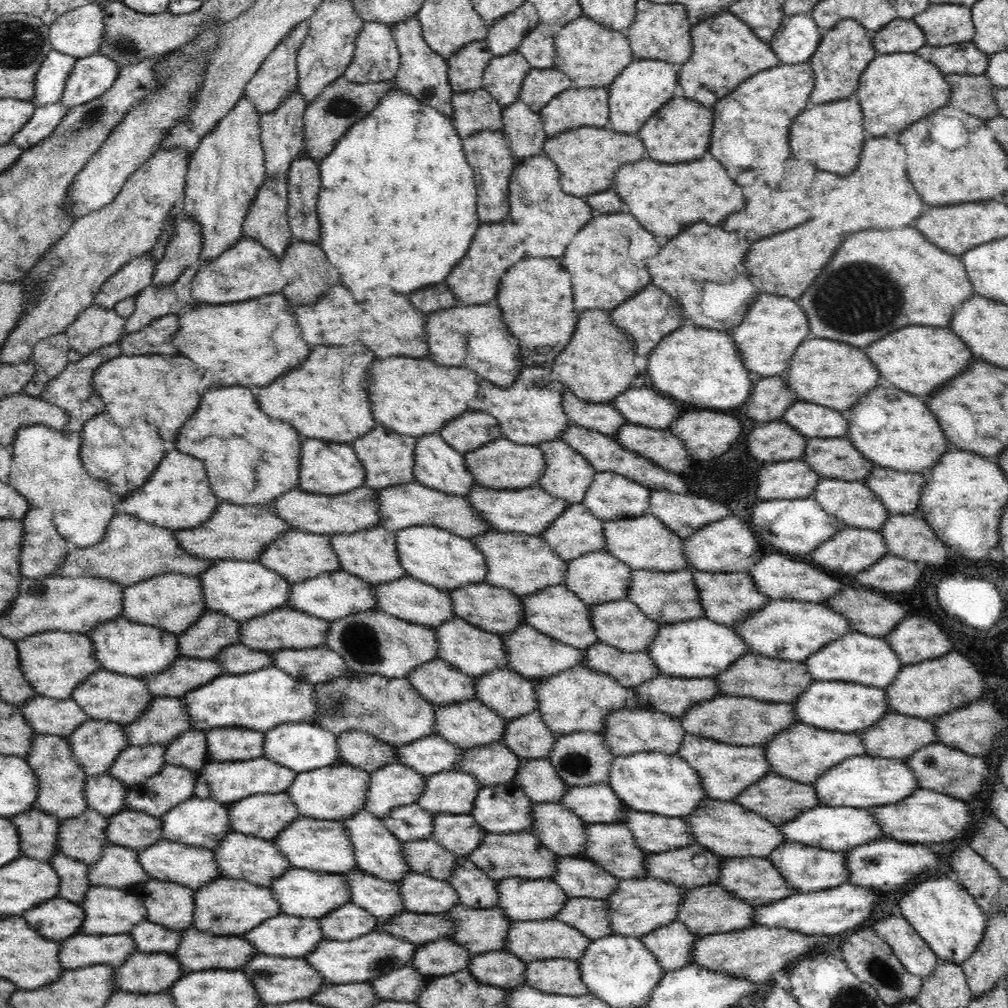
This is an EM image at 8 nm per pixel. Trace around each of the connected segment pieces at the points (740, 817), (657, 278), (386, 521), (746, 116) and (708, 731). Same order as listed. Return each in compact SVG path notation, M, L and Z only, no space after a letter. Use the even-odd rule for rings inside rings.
M704 799L703 803L689 815L683 818L689 824L689 833L693 836L696 844L706 848L716 856L720 857L766 857L780 844L786 844L784 841L779 825L772 824L769 820L762 818L759 814L752 812L748 808L744 808L741 804L734 801Z
M698 222L670 238L658 256L646 259L646 270L654 286L677 300L686 323L728 332L742 322L755 296L762 293L761 280L758 283L746 270L736 275L736 264L742 262L740 256L746 254L748 246L750 236L734 236L720 226Z
M416 482L394 485L375 491L378 495L377 510L381 516L381 526L386 530L397 531L416 525L432 525L465 539L477 537L486 531L494 531L494 528L489 528L480 513L470 506L464 496L434 490Z
M809 61L796 64L780 63L766 68L738 84L734 92L718 99L712 109L714 122L710 138L711 154L716 156L734 178L742 170L772 168L790 158L789 126L796 116L808 108L808 99L814 90L814 71Z
M719 696L712 700L704 700L688 708L679 717L682 728L688 734L702 736L724 744L752 746L767 743L780 731L785 731L796 720L796 711L791 703L772 703L742 696Z

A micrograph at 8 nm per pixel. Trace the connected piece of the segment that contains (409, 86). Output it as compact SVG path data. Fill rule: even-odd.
M418 15L392 23L390 30L400 51L400 64L394 79L396 86L403 92L414 96L420 103L436 108L445 116L452 118L454 115L452 108L454 90L451 88L448 77L448 63L424 40Z

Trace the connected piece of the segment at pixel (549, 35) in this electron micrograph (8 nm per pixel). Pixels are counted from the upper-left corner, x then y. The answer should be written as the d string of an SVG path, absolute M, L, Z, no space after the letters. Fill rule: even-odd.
M538 21L535 27L523 36L517 51L526 57L530 67L540 69L554 67L557 59L555 34L550 24Z

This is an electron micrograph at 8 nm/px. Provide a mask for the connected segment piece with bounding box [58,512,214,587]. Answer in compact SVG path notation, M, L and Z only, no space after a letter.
M116 512L108 523L103 539L97 545L71 548L68 556L64 558L64 564L58 568L58 577L87 576L112 580L112 583L128 587L166 572L198 578L212 566L214 561L192 557L182 550L172 530L150 524L136 516Z

